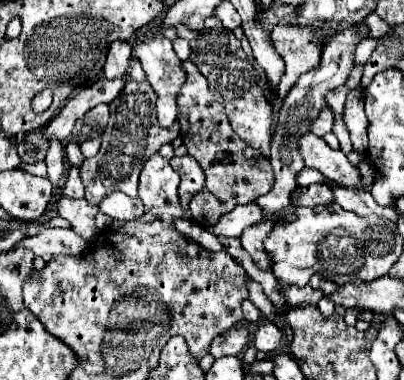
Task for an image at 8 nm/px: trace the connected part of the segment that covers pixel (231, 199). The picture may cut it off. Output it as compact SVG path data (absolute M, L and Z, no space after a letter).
M182 61L186 71L186 81L178 93L178 109L180 117L178 123L182 127L180 137L182 145L186 145L188 155L194 157L200 167L204 169L206 181L200 193L192 197L190 211L194 223L200 227L214 225L218 217L232 211L236 205L256 201L260 195L268 193L274 185L274 173L270 165L270 157L260 157L256 149L246 145L230 127L224 107L214 99L212 91L208 89L206 77L198 71L198 67L190 61Z

